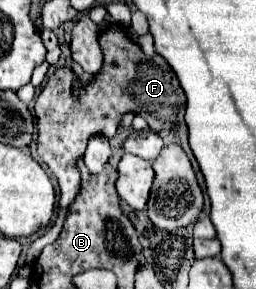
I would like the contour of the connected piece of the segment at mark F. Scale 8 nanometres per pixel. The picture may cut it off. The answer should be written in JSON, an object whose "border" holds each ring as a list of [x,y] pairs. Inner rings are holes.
{"border":[[[119,25],[103,31],[103,35],[99,35],[99,43],[105,55],[105,65],[95,75],[95,81],[83,87],[83,93],[79,99],[73,99],[71,95],[75,73],[63,67],[63,69],[57,69],[47,79],[43,91],[35,101],[35,115],[37,115],[37,127],[39,127],[37,151],[43,163],[51,169],[51,173],[57,179],[57,185],[61,189],[61,199],[59,199],[61,209],[54,224],[39,239],[31,243],[25,257],[27,267],[33,267],[43,247],[52,244],[62,231],[65,211],[79,191],[79,169],[75,163],[77,163],[77,157],[85,153],[87,139],[93,133],[101,133],[111,139],[119,127],[121,117],[129,111],[133,111],[135,115],[141,115],[149,123],[149,127],[159,135],[185,133],[183,115],[185,115],[187,101],[169,63],[161,55],[155,55],[155,57],[143,55],[139,45],[135,45]],[[179,125],[183,125],[183,131],[177,131]]]}

